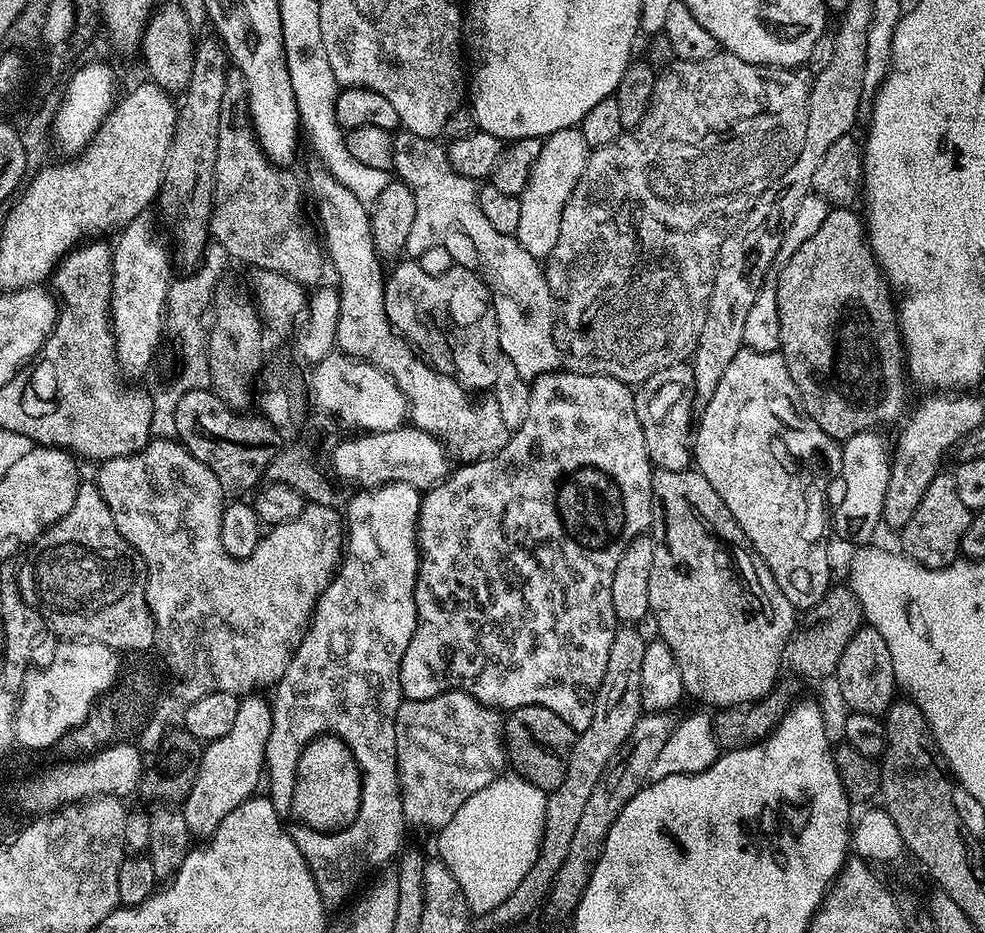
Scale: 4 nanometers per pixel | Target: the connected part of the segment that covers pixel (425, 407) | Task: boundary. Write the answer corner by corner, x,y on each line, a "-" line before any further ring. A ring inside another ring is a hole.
317,170
310,173
308,184
316,199
327,259
340,275
337,349
354,360
381,368
408,399
411,423
436,437
455,459
457,456
457,461
475,462
498,454
506,446
510,430
506,422
502,422
495,395
466,391
453,376
438,372
431,364
422,362
413,345
394,330
392,321
388,319
384,309
386,272
380,269
381,257
374,246
369,205
358,202
358,198
354,198
354,194
350,194
350,190
346,190
346,186
342,186
329,172

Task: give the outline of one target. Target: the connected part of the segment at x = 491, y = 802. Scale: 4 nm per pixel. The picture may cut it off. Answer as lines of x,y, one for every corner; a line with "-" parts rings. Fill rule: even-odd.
504,774
492,780
490,786
478,790
478,794
468,796
466,802
462,802
458,814
450,818
445,828
439,829
438,859
448,867
450,874
454,874
458,886
462,886
462,894
466,894
466,902
473,913
487,914
502,906
502,902
514,894
522,878
526,878
530,866
534,866
540,853
540,840
544,836
545,799
546,793
529,780
515,774

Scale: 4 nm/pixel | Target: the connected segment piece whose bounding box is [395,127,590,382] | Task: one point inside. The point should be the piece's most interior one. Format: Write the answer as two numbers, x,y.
448,214

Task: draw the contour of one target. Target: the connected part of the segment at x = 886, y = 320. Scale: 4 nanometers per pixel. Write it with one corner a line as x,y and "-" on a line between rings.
832,208
826,214
826,222
822,222
822,227
806,242
802,242
798,254
790,258
780,270
778,278
778,326
780,327
780,355
786,362
786,370
790,370
790,378
794,378
794,386
800,391
800,402
804,413
830,438
837,442
849,440
854,434
879,429
879,424
888,424
891,420
896,420
900,416
900,411
904,408
904,380
906,381
906,349
902,343
900,326
898,323
898,308
894,303
893,293
886,283
876,257
872,255
872,248
868,245
866,235
866,224
863,219
855,216
852,208

